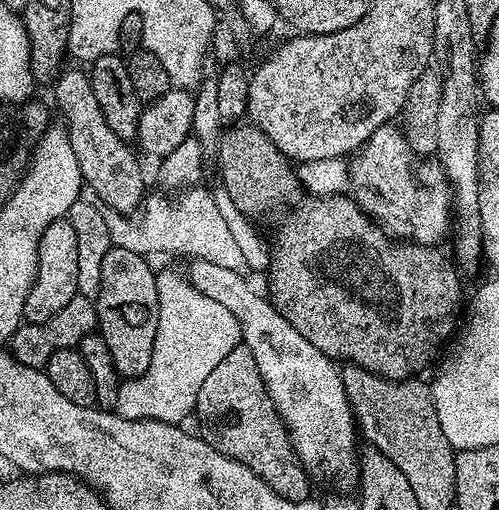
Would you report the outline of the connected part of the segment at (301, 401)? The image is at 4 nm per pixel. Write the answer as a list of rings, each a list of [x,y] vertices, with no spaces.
[[[192,258],[187,264],[189,264],[188,270],[186,269],[188,283],[194,288],[198,288],[198,292],[202,292],[204,296],[210,296],[210,300],[218,300],[218,304],[222,304],[227,310],[234,312],[234,318],[238,320],[238,324],[240,325],[242,344],[246,348],[250,348],[250,356],[254,356],[254,364],[258,364],[258,372],[262,376],[270,400],[274,404],[278,416],[284,421],[284,427],[288,429],[288,435],[292,441],[292,450],[300,457],[300,462],[304,465],[304,468],[308,471],[309,475],[311,475],[313,479],[332,478],[335,474],[346,473],[351,466],[353,469],[358,462],[358,445],[356,446],[356,438],[358,439],[358,425],[356,423],[356,416],[352,411],[350,400],[342,388],[342,380],[340,379],[340,370],[338,369],[337,363],[333,361],[333,359],[327,358],[322,352],[318,352],[318,348],[314,348],[314,344],[310,344],[310,340],[306,340],[306,336],[302,336],[302,332],[298,332],[298,328],[294,328],[290,324],[290,320],[286,320],[286,316],[282,316],[276,311],[276,307],[272,305],[271,301],[269,301],[263,293],[260,295],[259,292],[247,282],[248,278],[245,277],[245,275],[239,274],[238,272],[232,272],[227,268],[222,268],[221,265],[212,264],[209,260]]]

